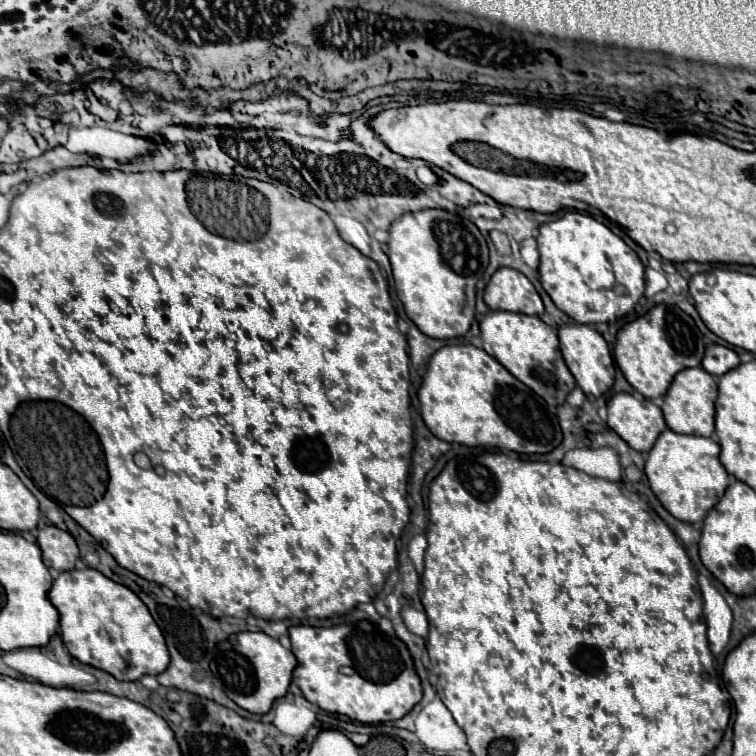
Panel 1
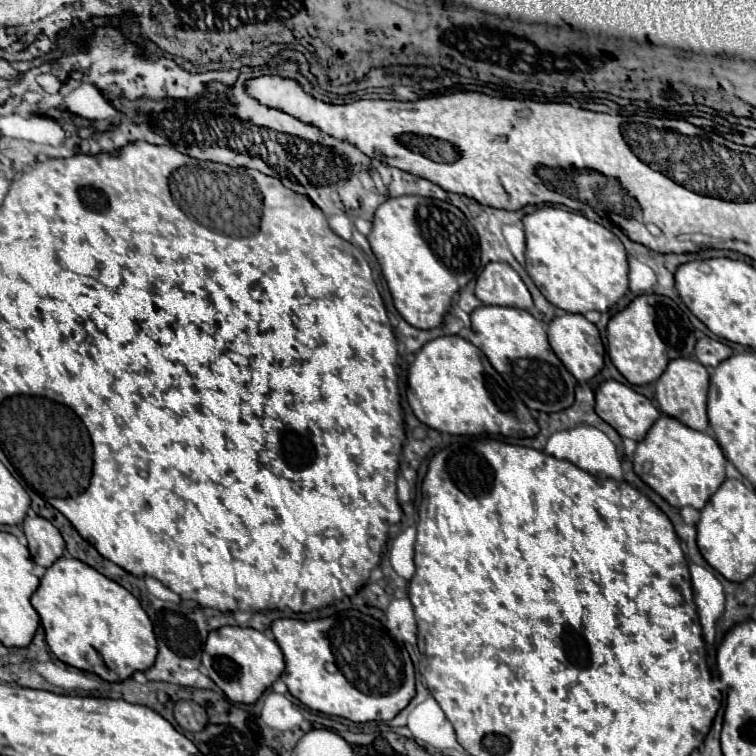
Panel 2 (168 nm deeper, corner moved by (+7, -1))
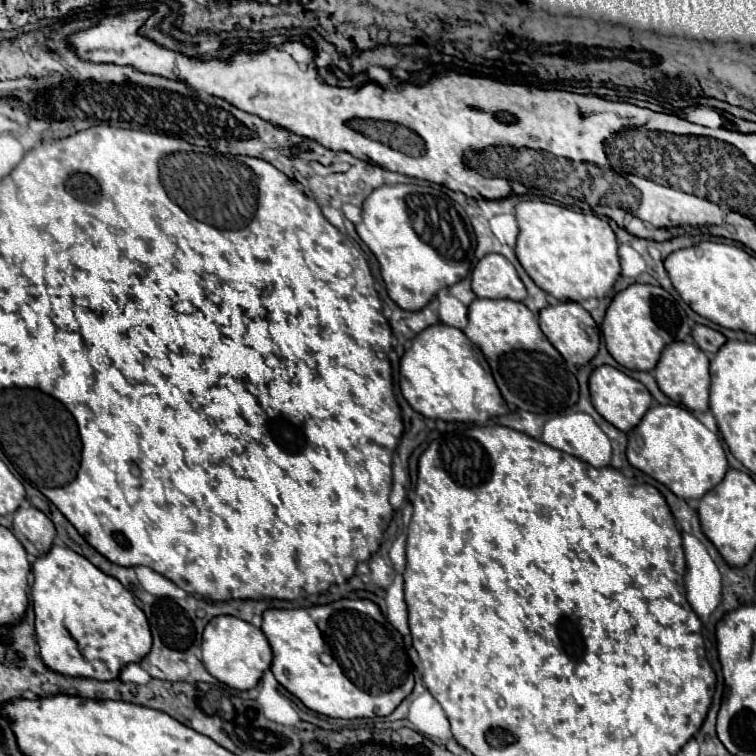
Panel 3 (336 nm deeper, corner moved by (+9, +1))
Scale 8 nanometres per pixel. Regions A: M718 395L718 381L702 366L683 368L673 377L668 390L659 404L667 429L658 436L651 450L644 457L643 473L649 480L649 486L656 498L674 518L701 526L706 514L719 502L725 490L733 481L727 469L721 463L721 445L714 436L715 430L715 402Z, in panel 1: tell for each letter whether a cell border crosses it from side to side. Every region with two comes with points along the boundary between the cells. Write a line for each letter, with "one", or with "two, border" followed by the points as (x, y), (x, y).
A: two, border (667, 427), (679, 433), (713, 436)

